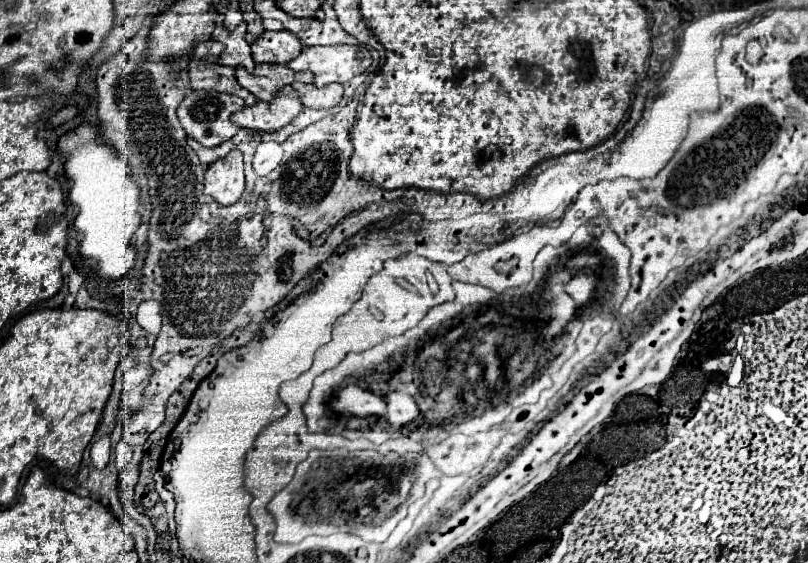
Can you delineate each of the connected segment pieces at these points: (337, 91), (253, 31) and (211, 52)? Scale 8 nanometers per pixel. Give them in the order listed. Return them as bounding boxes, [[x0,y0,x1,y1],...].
[[293,82,343,108],[243,10,265,42],[189,40,257,106]]

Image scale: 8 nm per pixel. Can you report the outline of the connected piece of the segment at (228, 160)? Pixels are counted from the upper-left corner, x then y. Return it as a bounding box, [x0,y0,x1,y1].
[203,152,245,206]

